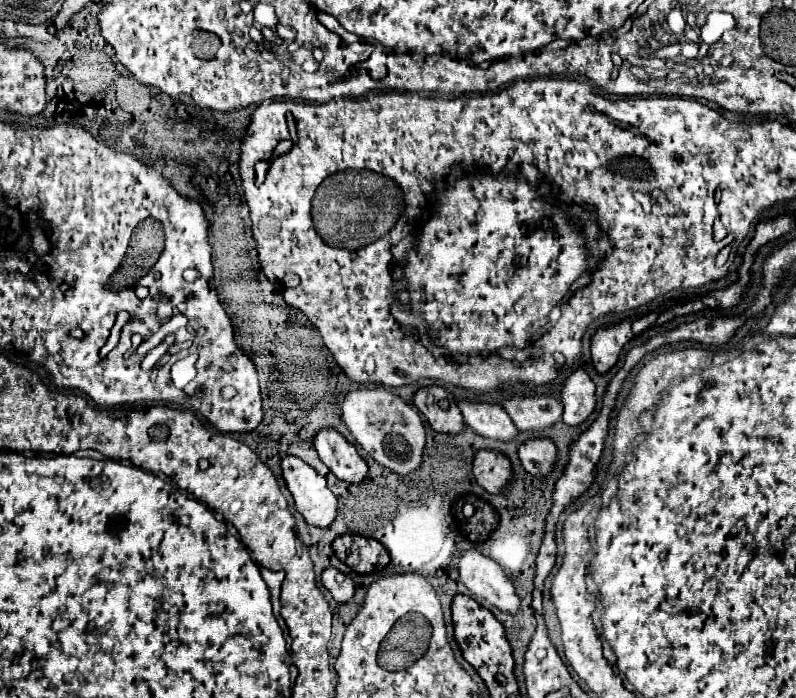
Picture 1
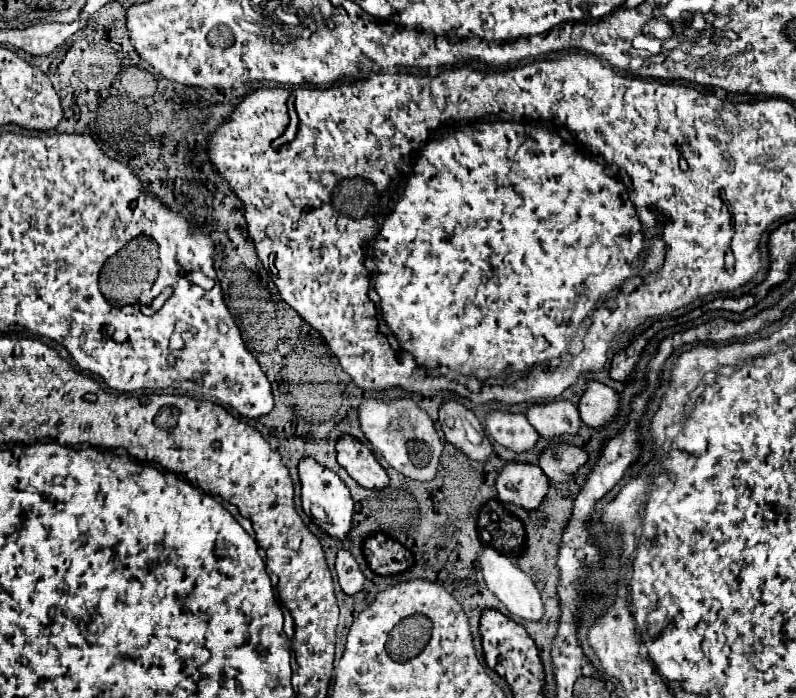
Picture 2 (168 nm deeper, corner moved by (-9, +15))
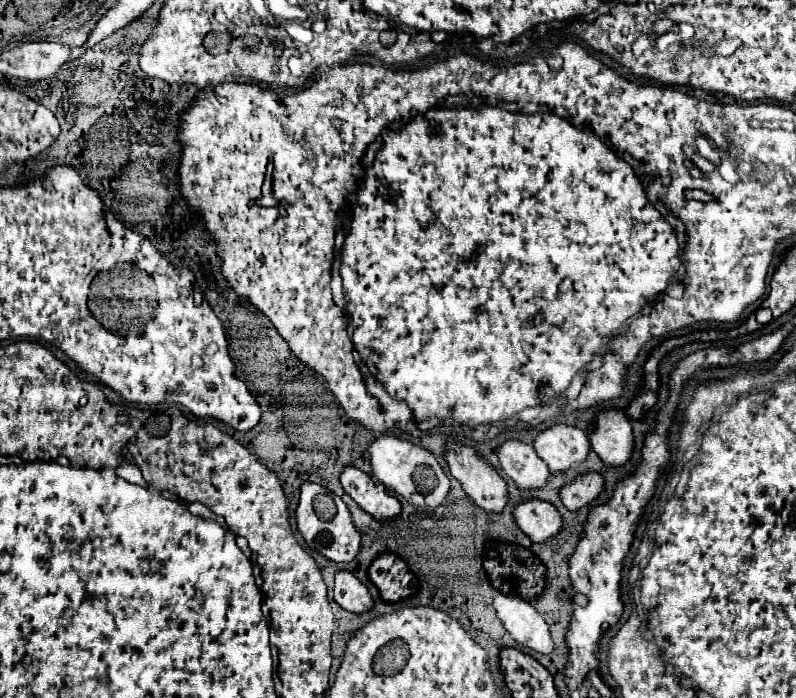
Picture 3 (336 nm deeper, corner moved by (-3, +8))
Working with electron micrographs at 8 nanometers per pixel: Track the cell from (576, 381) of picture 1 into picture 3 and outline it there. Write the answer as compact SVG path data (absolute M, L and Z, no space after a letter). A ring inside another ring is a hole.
M604 411L596 419L596 429L588 433L592 449L608 467L620 467L632 457L632 427L622 411Z

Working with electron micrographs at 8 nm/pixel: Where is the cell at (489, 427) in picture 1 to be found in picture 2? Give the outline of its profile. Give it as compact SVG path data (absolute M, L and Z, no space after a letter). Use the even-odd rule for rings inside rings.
M494 410L486 414L486 432L498 444L512 450L530 450L538 440L538 432L520 412Z

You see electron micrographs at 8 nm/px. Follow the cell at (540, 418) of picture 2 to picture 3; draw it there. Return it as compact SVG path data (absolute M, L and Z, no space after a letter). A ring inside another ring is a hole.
M554 425L538 433L534 449L552 473L564 473L568 467L586 461L590 451L590 441L586 433L576 427Z

